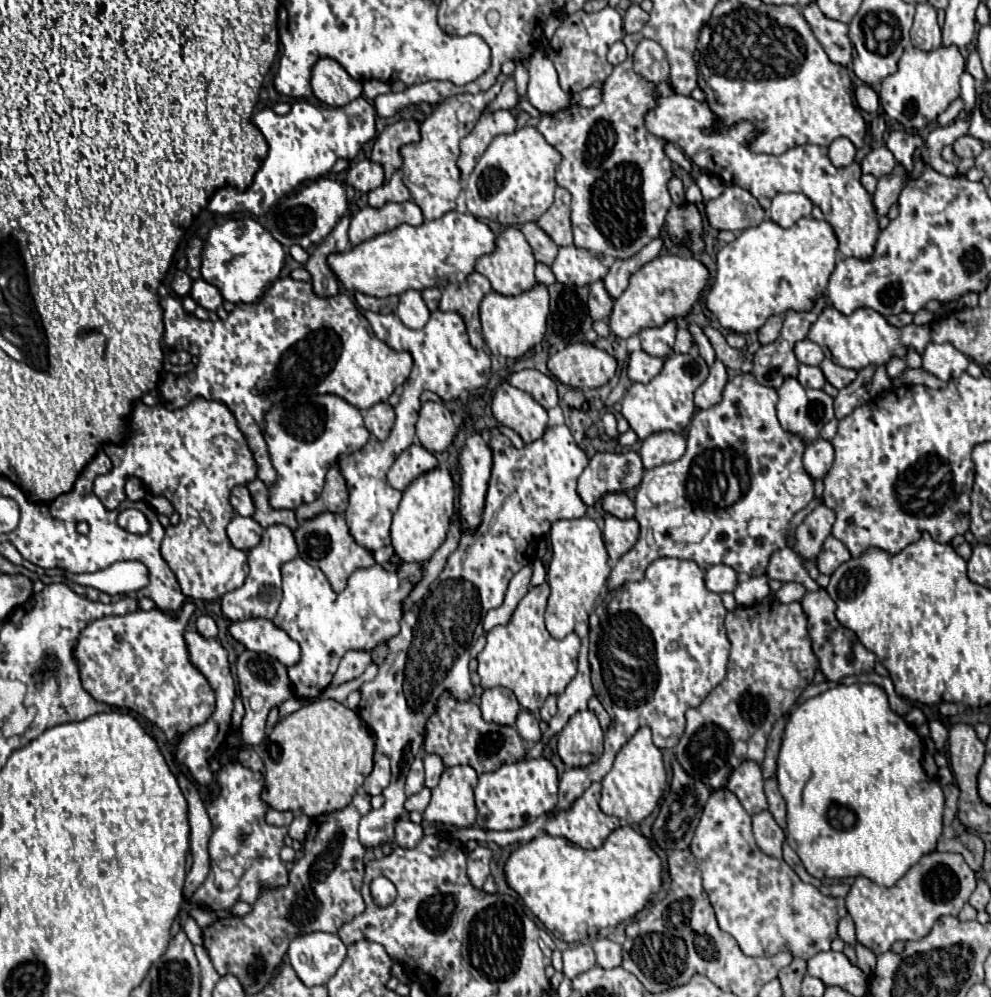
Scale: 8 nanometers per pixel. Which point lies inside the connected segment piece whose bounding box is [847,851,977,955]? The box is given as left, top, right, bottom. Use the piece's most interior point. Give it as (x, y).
(940, 884)

